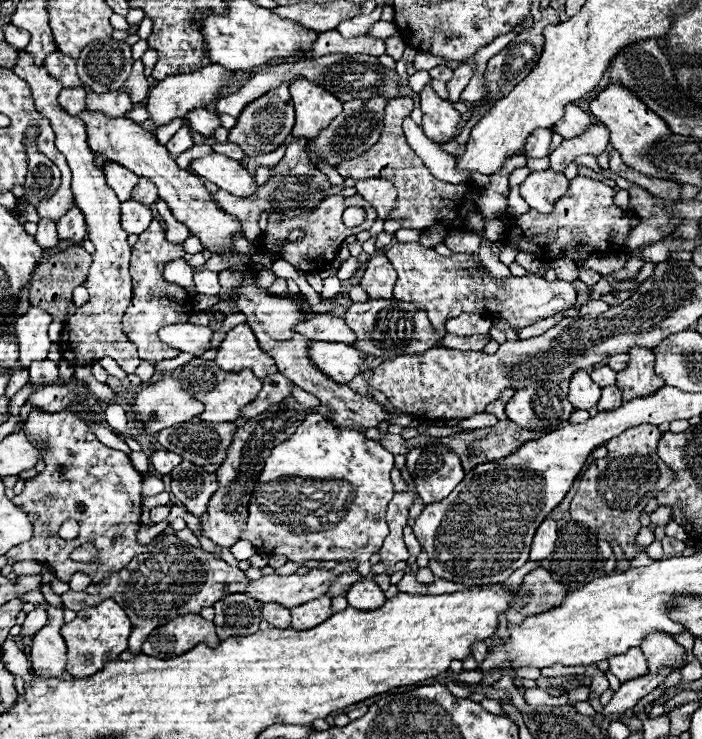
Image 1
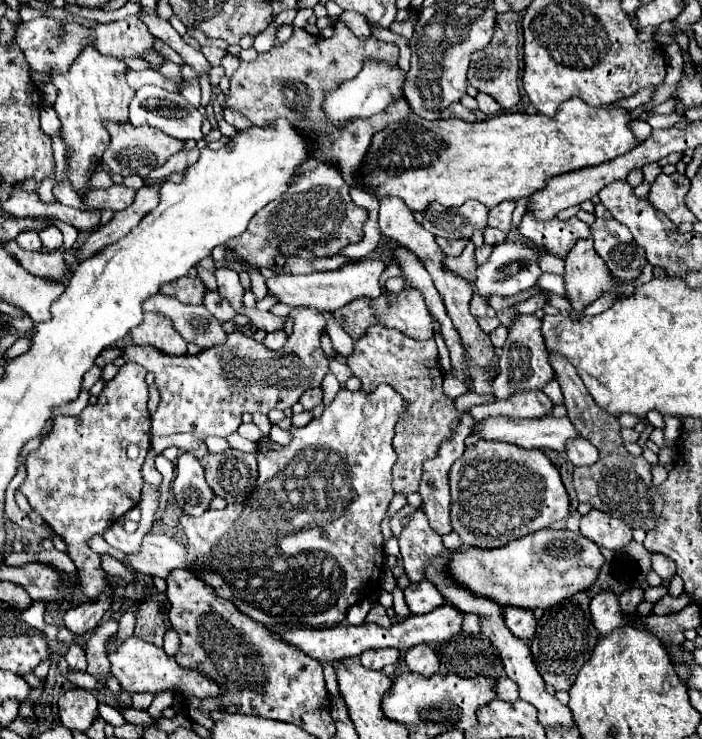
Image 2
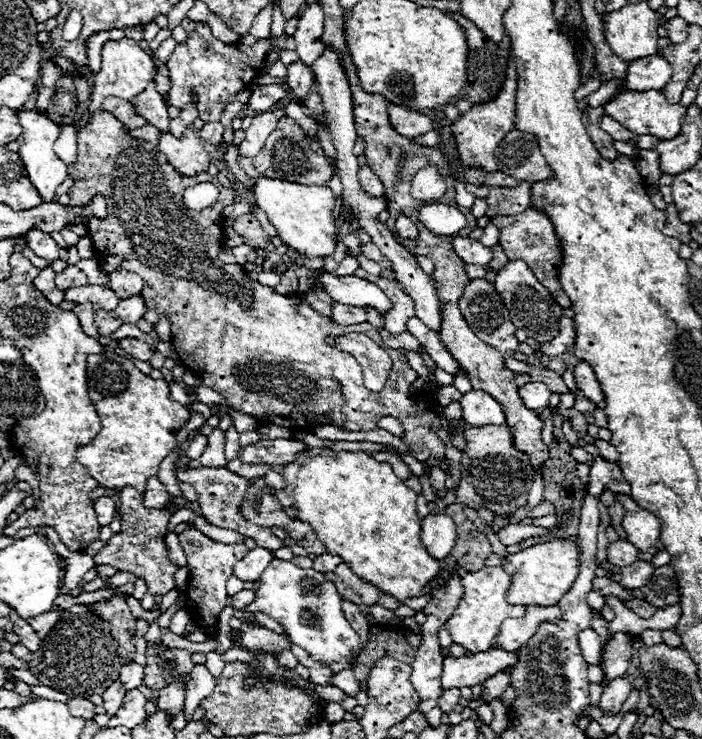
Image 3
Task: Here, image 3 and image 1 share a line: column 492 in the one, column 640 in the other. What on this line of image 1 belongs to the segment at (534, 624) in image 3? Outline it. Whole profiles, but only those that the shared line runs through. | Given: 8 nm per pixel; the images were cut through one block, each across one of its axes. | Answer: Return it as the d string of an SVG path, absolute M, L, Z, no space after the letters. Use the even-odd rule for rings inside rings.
M650 632L648 636L644 636L640 648L648 658L650 672L658 672L662 666L668 666L668 664L674 666L678 660L686 656L684 648L678 646L672 640L672 636L668 636L666 632Z

